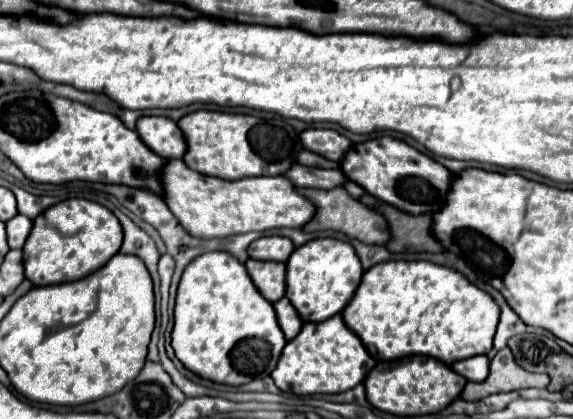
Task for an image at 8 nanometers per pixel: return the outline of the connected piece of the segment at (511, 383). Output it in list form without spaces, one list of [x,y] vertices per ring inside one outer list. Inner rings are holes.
[[[504,347],[490,361],[488,379],[484,383],[466,383],[460,397],[464,401],[480,401],[494,393],[518,391],[518,389],[528,389],[528,387],[544,389],[548,381],[550,379],[544,373],[528,373],[522,367],[518,367],[516,361],[512,359],[512,351]]]

